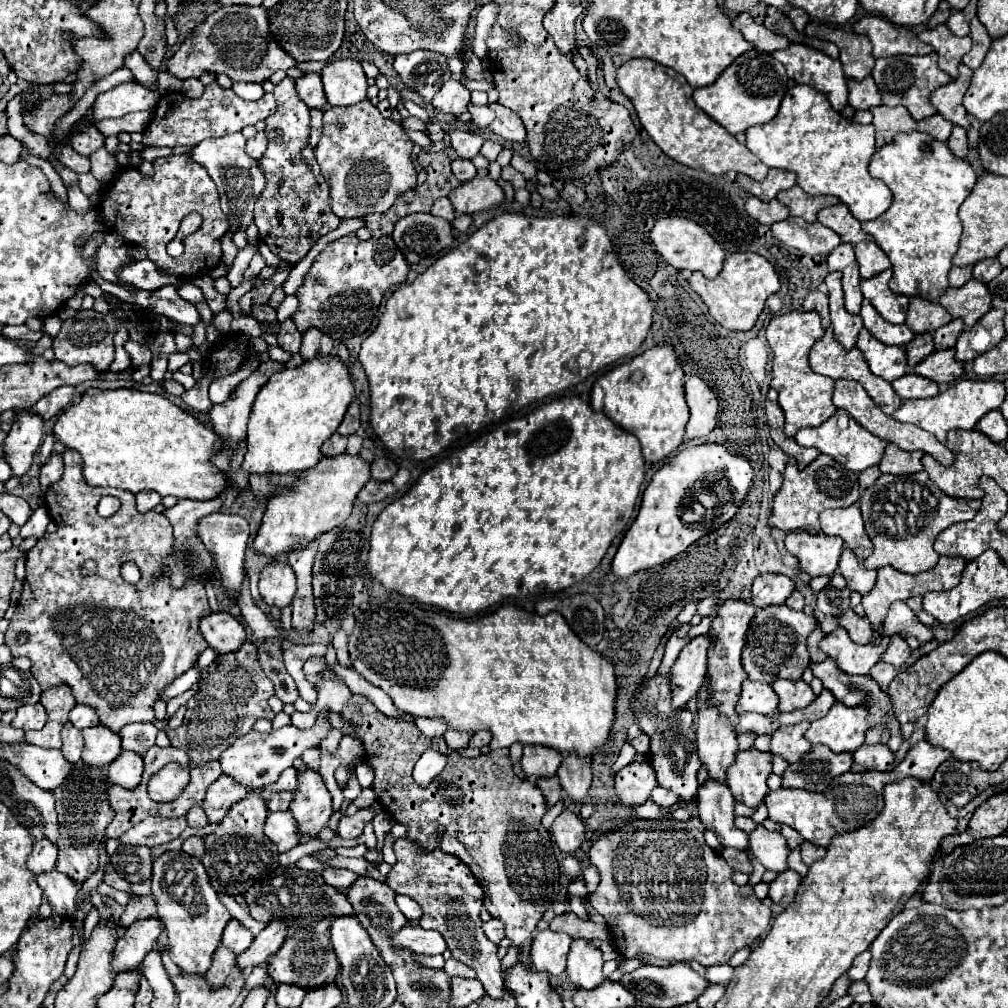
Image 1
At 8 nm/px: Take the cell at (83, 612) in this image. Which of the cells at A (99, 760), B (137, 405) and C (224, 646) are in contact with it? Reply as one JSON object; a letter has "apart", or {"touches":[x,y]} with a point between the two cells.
{"A":{"touches":[108,728]},"B":{"touches":[95,485]},"C":{"touches":[200,630]}}

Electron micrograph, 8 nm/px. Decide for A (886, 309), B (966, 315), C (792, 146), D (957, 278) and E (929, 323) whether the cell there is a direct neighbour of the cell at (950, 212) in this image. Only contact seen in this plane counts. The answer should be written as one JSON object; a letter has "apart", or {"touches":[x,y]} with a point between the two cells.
{"A":{"touches":[890,288]},"B":{"touches":[942,294]},"C":{"touches":[884,183]},"D":{"touches":[947,276]},"E":{"touches":[925,298]}}

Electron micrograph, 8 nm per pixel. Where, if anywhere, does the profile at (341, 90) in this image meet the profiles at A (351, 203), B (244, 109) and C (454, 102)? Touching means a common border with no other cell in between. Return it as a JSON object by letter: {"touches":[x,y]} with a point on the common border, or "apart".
{"A":{"touches":[347,105]},"B":"apart","C":"apart"}

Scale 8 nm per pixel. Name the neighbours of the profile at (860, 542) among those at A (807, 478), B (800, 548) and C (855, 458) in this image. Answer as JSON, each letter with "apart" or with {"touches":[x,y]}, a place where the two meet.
{"A":{"touches":[831,508]},"B":{"touches":[834,535]},"C":"apart"}

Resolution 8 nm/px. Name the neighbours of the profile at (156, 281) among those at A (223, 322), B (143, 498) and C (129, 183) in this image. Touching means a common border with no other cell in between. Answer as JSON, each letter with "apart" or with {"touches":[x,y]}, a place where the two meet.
{"A":"apart","B":"apart","C":{"touches":[163,273]}}

